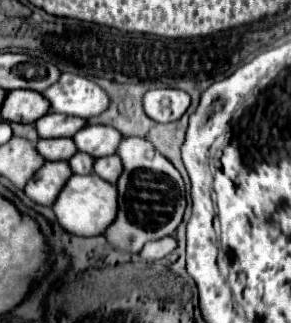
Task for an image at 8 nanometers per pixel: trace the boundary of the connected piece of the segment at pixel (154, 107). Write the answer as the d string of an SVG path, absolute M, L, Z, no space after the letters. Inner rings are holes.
M173 88L149 90L143 98L145 114L161 124L179 120L187 112L189 104L191 104L189 94L183 90L173 90Z

